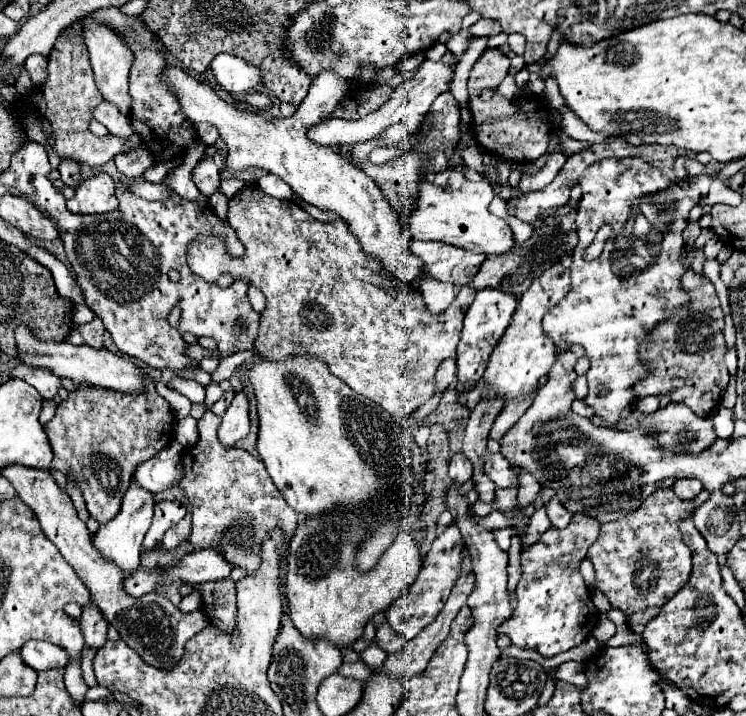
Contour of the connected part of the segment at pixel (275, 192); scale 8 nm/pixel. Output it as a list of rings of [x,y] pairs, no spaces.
[[[265,175],[265,177],[261,177],[259,179],[259,183],[257,183],[267,195],[271,195],[271,197],[277,197],[277,199],[281,199],[281,201],[291,201],[291,197],[293,197],[293,191],[291,191],[291,187],[285,183],[285,181],[281,181],[277,175]]]

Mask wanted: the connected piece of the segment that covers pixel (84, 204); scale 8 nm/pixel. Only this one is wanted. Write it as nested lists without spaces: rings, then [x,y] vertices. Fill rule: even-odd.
[[[97,173],[85,179],[77,189],[75,197],[67,201],[67,209],[71,213],[93,215],[93,213],[109,213],[117,209],[119,201],[115,197],[115,183],[107,173]]]

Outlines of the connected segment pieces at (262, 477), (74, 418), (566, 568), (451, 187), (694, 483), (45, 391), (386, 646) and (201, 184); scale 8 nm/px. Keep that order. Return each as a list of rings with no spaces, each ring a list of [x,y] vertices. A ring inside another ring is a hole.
[[[217,383],[207,387],[207,411],[199,419],[199,441],[189,447],[185,455],[185,479],[179,483],[189,503],[193,505],[193,531],[189,543],[193,549],[217,549],[235,567],[243,567],[251,573],[261,563],[261,541],[269,537],[271,529],[281,529],[287,537],[295,533],[299,515],[281,499],[277,487],[273,487],[265,465],[251,453],[239,447],[223,447],[217,437],[221,417],[211,411],[211,405],[223,395]]]
[[[145,375],[141,393],[119,393],[103,387],[79,385],[75,391],[67,395],[65,401],[57,405],[55,417],[45,425],[45,431],[53,447],[51,469],[77,475],[89,515],[103,525],[109,519],[113,519],[121,509],[121,499],[131,483],[135,467],[145,459],[151,459],[151,455],[155,455],[157,451],[161,451],[161,447],[167,447],[171,443],[171,421],[175,421],[175,415],[169,403],[155,391],[155,379],[151,379],[149,375]]]
[[[579,513],[565,529],[549,529],[537,545],[521,553],[523,577],[517,585],[517,609],[515,615],[499,627],[499,633],[507,635],[513,645],[533,649],[543,657],[569,651],[591,635],[599,621],[599,611],[579,573],[579,563],[585,559],[599,531],[601,523],[595,517]]]
[[[457,169],[449,171],[447,187],[437,187],[429,181],[419,187],[419,205],[409,215],[407,225],[413,231],[415,239],[441,241],[449,243],[473,253],[481,255],[503,255],[513,245],[513,231],[505,219],[489,213],[489,203],[494,198],[494,192],[489,182],[484,178],[481,183],[471,183]]]
[[[681,479],[677,485],[673,485],[673,489],[677,495],[681,495],[681,499],[695,499],[703,491],[703,483],[697,479]]]
[[[17,365],[9,371],[9,377],[15,379],[25,379],[31,387],[35,387],[39,391],[39,395],[43,399],[53,399],[57,389],[61,387],[61,379],[57,379],[55,375],[49,375],[49,371],[35,371],[33,367],[27,365]]]
[[[385,623],[385,625],[379,625],[379,629],[377,629],[377,645],[379,645],[385,653],[390,654],[402,651],[405,646],[403,640],[405,639],[403,639],[397,631],[393,631],[387,623]]]
[[[201,159],[197,167],[193,169],[193,181],[199,187],[199,191],[207,197],[211,197],[221,187],[221,177],[217,171],[217,165],[213,159]]]

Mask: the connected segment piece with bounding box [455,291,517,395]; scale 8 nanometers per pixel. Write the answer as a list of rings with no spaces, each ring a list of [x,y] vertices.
[[[477,291],[475,301],[465,313],[465,323],[461,331],[461,341],[457,349],[457,393],[463,395],[465,391],[473,389],[477,381],[483,377],[487,369],[487,361],[497,347],[503,331],[509,327],[513,311],[517,307],[517,299],[513,295],[505,295],[501,291]]]

